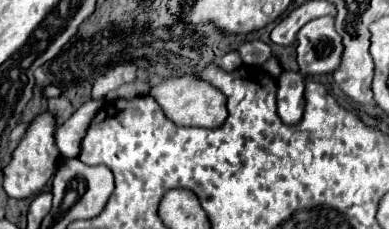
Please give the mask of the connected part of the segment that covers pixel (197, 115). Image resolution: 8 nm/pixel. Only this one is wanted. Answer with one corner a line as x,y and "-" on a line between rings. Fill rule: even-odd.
183,75
161,81
159,85
151,87
149,95
163,107
167,117
175,121
175,125
195,125
195,127
219,127
227,119
225,97
213,85
201,81
197,75

